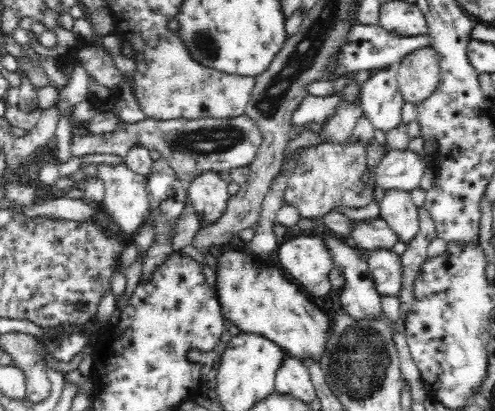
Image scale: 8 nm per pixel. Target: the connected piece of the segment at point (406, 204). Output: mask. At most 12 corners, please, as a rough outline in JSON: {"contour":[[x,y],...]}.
{"contour":[[386,191],[379,208],[398,242],[420,232],[411,193]]}

